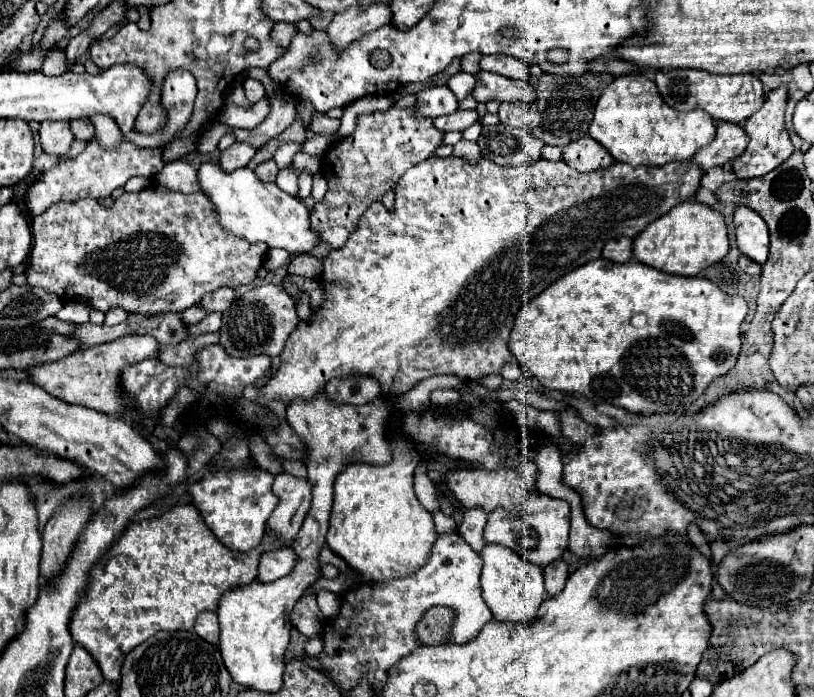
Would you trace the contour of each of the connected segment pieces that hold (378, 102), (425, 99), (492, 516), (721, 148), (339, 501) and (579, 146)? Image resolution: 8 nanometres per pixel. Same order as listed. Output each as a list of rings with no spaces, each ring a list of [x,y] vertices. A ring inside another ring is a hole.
[[[368,96],[368,98],[360,98],[356,102],[352,102],[350,106],[344,108],[344,116],[342,116],[342,124],[338,130],[338,138],[344,138],[348,134],[352,134],[354,126],[356,126],[356,118],[360,114],[370,114],[370,112],[388,110],[393,106],[392,101],[386,96]]]
[[[436,86],[436,88],[426,88],[422,92],[418,92],[418,114],[420,116],[442,116],[442,114],[452,114],[458,108],[458,98],[454,96],[454,92],[448,86]]]
[[[538,492],[524,498],[522,506],[524,514],[520,512],[506,512],[494,510],[488,514],[488,524],[484,530],[484,538],[488,544],[500,544],[514,550],[524,560],[544,568],[550,562],[558,560],[564,550],[568,548],[568,530],[570,530],[570,504],[564,500],[556,500],[550,496],[542,496]]]
[[[716,122],[716,138],[700,150],[692,162],[696,162],[702,170],[710,170],[714,166],[722,166],[730,160],[734,160],[738,154],[744,152],[748,146],[748,134],[742,126],[728,124],[728,122]]]
[[[402,436],[392,438],[390,446],[394,460],[388,466],[350,464],[334,484],[336,496],[326,544],[366,582],[386,582],[414,574],[428,562],[436,542],[432,514],[414,494],[414,468],[420,454]]]
[[[578,138],[562,148],[562,160],[578,172],[592,172],[596,168],[606,168],[614,158],[604,150],[594,138]]]

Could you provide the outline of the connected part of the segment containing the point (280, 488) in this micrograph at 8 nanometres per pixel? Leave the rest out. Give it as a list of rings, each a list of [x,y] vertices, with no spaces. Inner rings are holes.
[[[282,472],[274,478],[272,490],[278,496],[278,506],[272,512],[272,518],[268,518],[266,532],[276,536],[280,544],[288,544],[298,534],[310,508],[312,488],[308,480],[300,480],[288,472]]]

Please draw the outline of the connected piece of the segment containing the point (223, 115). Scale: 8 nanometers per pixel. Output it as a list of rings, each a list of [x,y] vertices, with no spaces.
[[[264,97],[250,108],[228,104],[220,112],[220,122],[228,126],[251,130],[262,123],[270,112],[269,98]]]

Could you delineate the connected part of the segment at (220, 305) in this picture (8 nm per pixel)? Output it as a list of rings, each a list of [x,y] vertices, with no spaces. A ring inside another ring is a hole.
[[[220,288],[220,290],[214,290],[212,294],[204,294],[204,298],[200,300],[200,306],[204,306],[210,314],[224,312],[230,306],[230,302],[234,302],[234,298],[236,298],[234,288]]]

